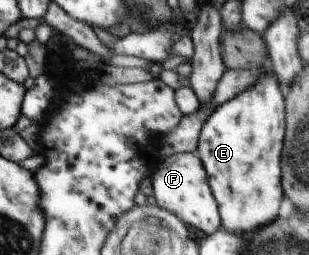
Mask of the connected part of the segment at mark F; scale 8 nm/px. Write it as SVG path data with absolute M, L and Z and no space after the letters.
M184 152L163 157L153 168L151 178L153 194L161 208L175 213L186 225L196 227L207 236L211 236L222 227L219 207L212 195L207 171L196 153Z

